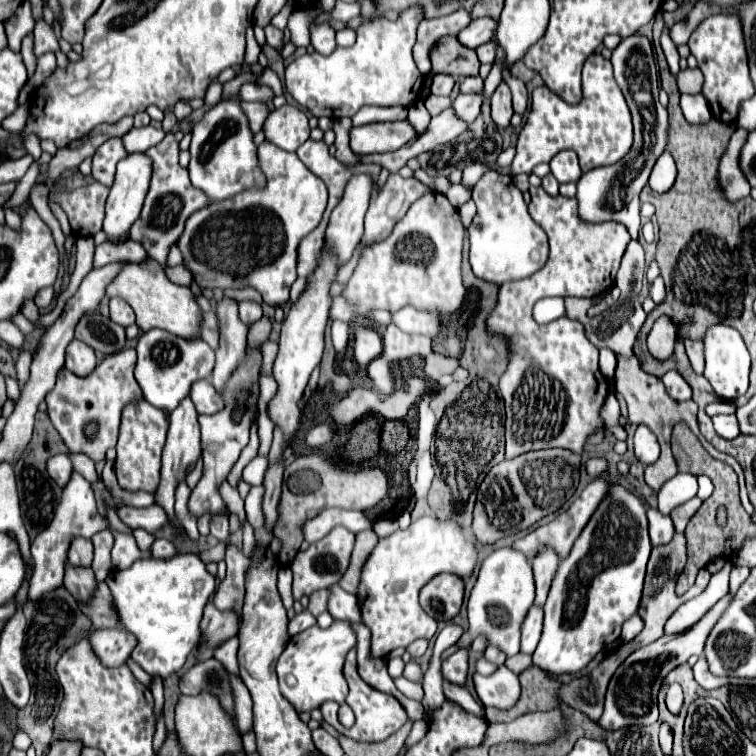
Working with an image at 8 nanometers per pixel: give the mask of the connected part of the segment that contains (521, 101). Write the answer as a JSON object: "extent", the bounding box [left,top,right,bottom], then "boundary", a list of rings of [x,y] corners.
{"extent":[503,68,529,114],"boundary":[[[505,68],[503,80],[509,84],[511,94],[513,94],[513,110],[515,110],[517,114],[523,114],[525,108],[527,108],[527,100],[529,100],[529,94],[527,94],[525,84],[523,84],[521,80],[515,80],[507,68]]]}

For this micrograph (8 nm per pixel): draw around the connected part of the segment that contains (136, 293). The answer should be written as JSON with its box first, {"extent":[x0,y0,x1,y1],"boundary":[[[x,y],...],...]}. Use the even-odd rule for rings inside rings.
{"extent":[105,258,201,338],"boundary":[[[149,258],[141,264],[125,262],[121,272],[105,288],[105,294],[107,294],[107,298],[119,296],[125,302],[129,302],[137,316],[137,326],[143,332],[147,332],[151,328],[163,328],[181,338],[199,338],[201,308],[197,306],[191,290],[187,286],[177,286],[171,280],[167,280],[163,266],[157,264],[153,258]]]}

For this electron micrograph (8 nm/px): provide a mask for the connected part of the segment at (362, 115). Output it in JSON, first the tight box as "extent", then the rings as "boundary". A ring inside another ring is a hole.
{"extent":[353,106,407,126],"boundary":[[[363,106],[353,118],[353,126],[371,124],[371,122],[395,122],[395,120],[405,120],[407,118],[407,108],[403,106],[393,106],[393,108],[377,108],[377,106]]]}

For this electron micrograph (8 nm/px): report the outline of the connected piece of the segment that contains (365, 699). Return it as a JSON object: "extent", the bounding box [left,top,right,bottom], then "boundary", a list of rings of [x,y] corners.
{"extent":[319,648,408,742],"boundary":[[[354,648],[349,650],[347,656],[345,656],[343,674],[345,674],[345,680],[349,684],[349,694],[347,694],[345,702],[351,706],[351,710],[355,714],[355,724],[351,728],[343,728],[341,722],[339,722],[339,718],[337,718],[339,704],[325,702],[325,704],[321,704],[319,710],[321,710],[323,720],[327,724],[331,724],[337,732],[341,732],[343,736],[347,736],[351,740],[357,740],[357,742],[381,742],[381,740],[389,738],[391,734],[395,734],[405,724],[408,719],[407,714],[399,701],[389,694],[379,692],[379,690],[373,690],[369,684],[365,684],[361,680],[361,676],[357,674],[356,650]]]}

